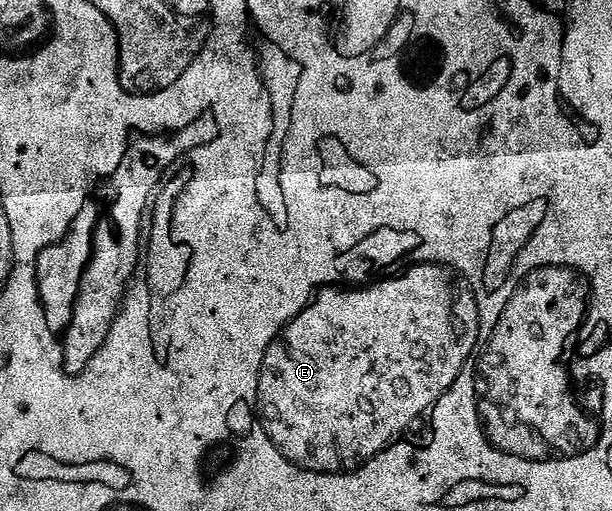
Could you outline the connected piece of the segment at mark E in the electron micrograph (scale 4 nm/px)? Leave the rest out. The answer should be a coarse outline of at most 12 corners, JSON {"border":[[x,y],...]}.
{"border":[[457,271],[326,288],[267,348],[272,449],[354,473],[456,387]]}

